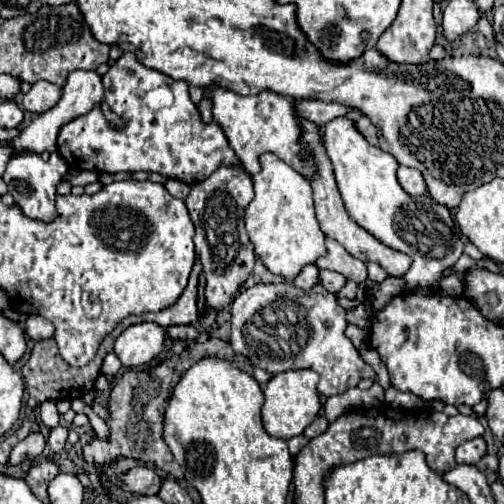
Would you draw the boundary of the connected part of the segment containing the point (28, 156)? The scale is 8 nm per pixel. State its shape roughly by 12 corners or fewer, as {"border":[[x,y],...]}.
{"border":[[16,152],[2,174],[30,218],[56,216],[56,184],[68,164]]}

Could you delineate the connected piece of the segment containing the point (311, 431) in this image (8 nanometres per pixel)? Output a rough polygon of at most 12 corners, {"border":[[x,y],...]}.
{"border":[[324,416],[318,418],[304,430],[308,438],[322,434],[328,428]]}

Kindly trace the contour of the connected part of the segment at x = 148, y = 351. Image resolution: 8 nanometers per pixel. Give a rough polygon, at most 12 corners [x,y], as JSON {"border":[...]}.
{"border":[[154,322],[128,326],[114,344],[122,366],[156,358],[166,332]]}

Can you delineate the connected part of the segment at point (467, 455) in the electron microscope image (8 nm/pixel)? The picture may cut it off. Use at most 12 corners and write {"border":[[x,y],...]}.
{"border":[[484,438],[458,446],[458,464],[476,464],[486,454]]}

